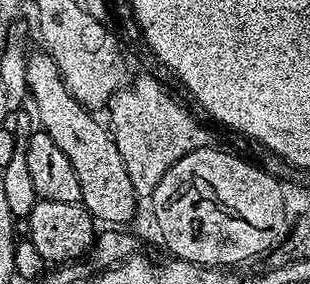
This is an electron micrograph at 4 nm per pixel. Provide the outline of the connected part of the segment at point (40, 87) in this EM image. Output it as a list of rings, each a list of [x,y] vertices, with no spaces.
[[[39,51],[40,53],[34,54],[34,52],[27,58],[27,67],[26,67],[26,79],[28,80],[28,92],[30,94],[31,100],[36,100],[36,111],[34,110],[35,116],[38,118],[40,116],[40,121],[42,124],[43,132],[48,133],[50,135],[50,139],[54,139],[54,143],[58,143],[58,147],[62,147],[62,155],[66,155],[66,159],[70,159],[70,167],[74,167],[74,175],[78,175],[78,183],[80,184],[80,201],[82,202],[85,209],[88,210],[89,213],[92,214],[93,218],[97,222],[105,221],[103,224],[108,227],[120,227],[123,226],[123,221],[128,221],[132,216],[136,213],[136,204],[138,204],[138,198],[136,196],[136,192],[134,191],[134,187],[130,183],[130,175],[126,175],[126,163],[122,163],[122,155],[118,151],[118,147],[116,146],[116,138],[113,136],[111,132],[107,128],[103,129],[102,126],[99,125],[98,122],[95,121],[93,114],[89,112],[89,110],[85,109],[84,104],[80,101],[76,101],[71,97],[68,93],[68,88],[66,87],[66,83],[62,79],[62,75],[58,71],[58,63],[54,58],[52,58],[52,54],[47,51]]]

